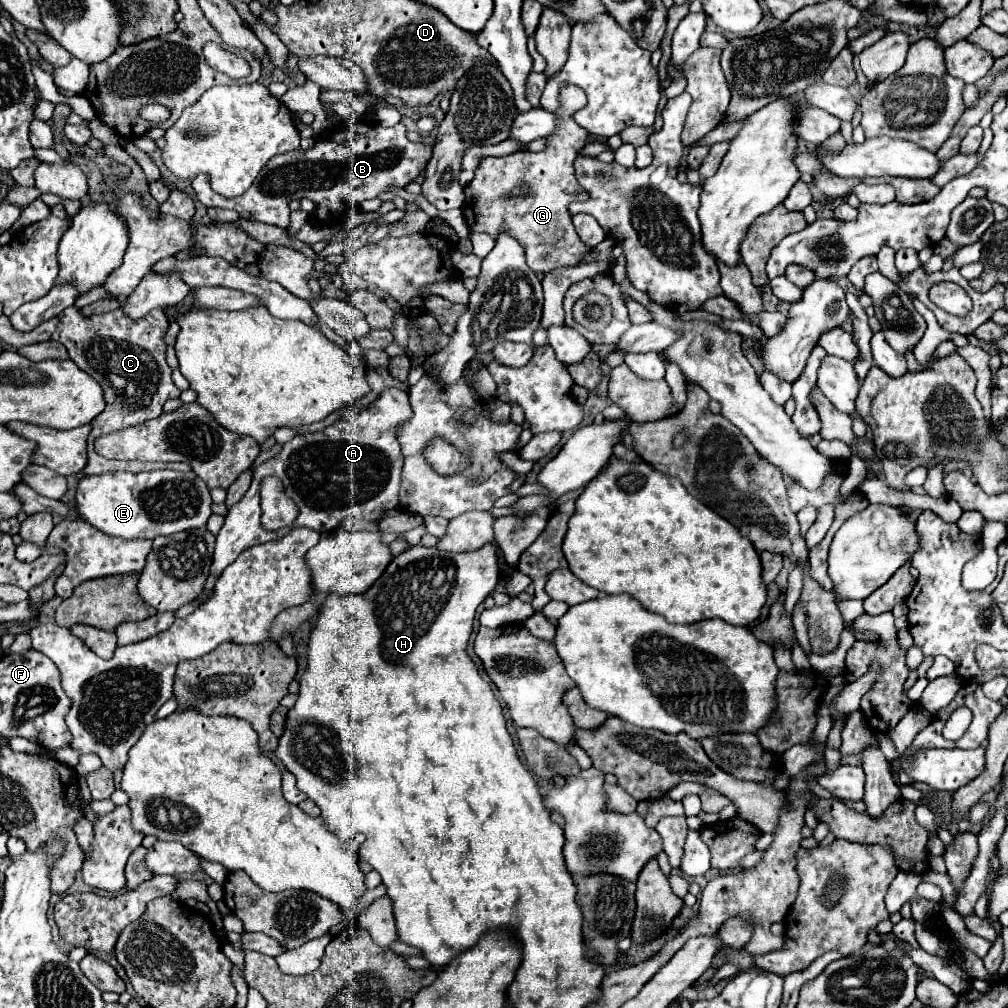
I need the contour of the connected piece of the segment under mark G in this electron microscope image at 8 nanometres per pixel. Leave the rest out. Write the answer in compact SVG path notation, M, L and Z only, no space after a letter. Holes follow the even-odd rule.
M574 84L564 86L564 90L560 90L560 110L556 110L560 126L556 134L548 136L546 150L538 154L528 154L528 150L524 150L500 158L484 158L474 180L464 188L464 218L470 230L486 232L492 238L496 238L500 230L508 230L526 248L526 262L534 272L548 272L558 266L578 264L580 258L590 250L580 242L568 214L570 202L588 200L588 194L578 184L572 168L578 150L592 136L572 120L572 114L586 104L587 96L582 88ZM520 184L528 184L534 194L526 198L508 196L510 190Z

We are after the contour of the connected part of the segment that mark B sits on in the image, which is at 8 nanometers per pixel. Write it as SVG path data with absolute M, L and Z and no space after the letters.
M374 122L350 132L328 132L326 136L316 138L314 146L308 150L298 148L272 158L272 162L264 166L260 178L256 178L256 182L242 196L226 198L216 194L210 188L208 174L198 174L192 180L192 186L204 206L230 208L240 212L240 216L246 220L258 220L286 228L288 202L296 198L310 198L316 204L316 208L310 212L312 220L342 224L354 216L360 202L378 198L390 188L404 188L410 184L420 174L420 166L426 166L430 156L432 148L428 144L424 146L406 138L404 124L384 128Z

